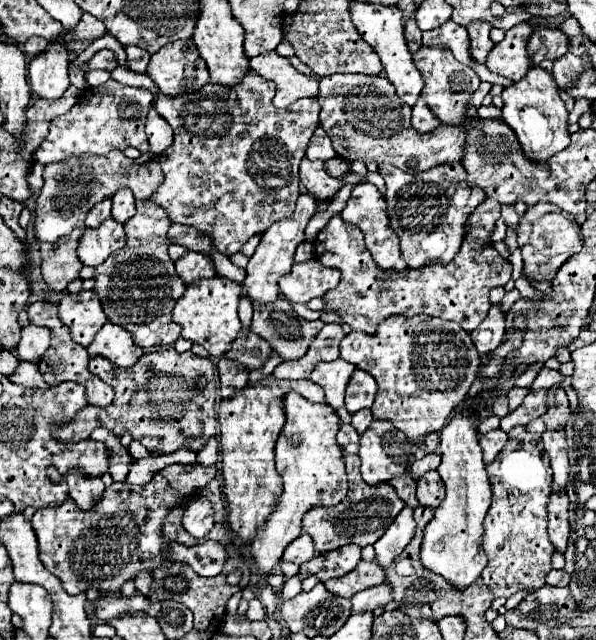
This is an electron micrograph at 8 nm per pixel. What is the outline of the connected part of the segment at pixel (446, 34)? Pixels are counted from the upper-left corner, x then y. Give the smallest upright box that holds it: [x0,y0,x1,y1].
[422,19,512,87]

